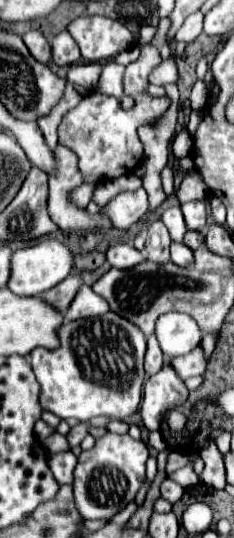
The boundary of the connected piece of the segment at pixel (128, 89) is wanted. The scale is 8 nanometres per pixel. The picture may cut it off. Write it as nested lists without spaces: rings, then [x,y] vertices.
[[[153,46],[141,49],[138,61],[130,63],[126,67],[124,75],[124,93],[134,99],[132,109],[122,109],[120,101],[112,95],[102,95],[96,91],[90,91],[82,101],[70,109],[58,127],[58,143],[68,147],[78,155],[78,169],[84,177],[84,183],[100,183],[110,181],[120,175],[126,175],[130,169],[136,169],[142,163],[144,157],[144,145],[140,139],[136,139],[138,125],[146,123],[152,117],[158,117],[166,113],[170,107],[170,97],[150,97],[144,93],[148,85],[148,76],[156,65],[160,64],[162,58],[159,51]]]

